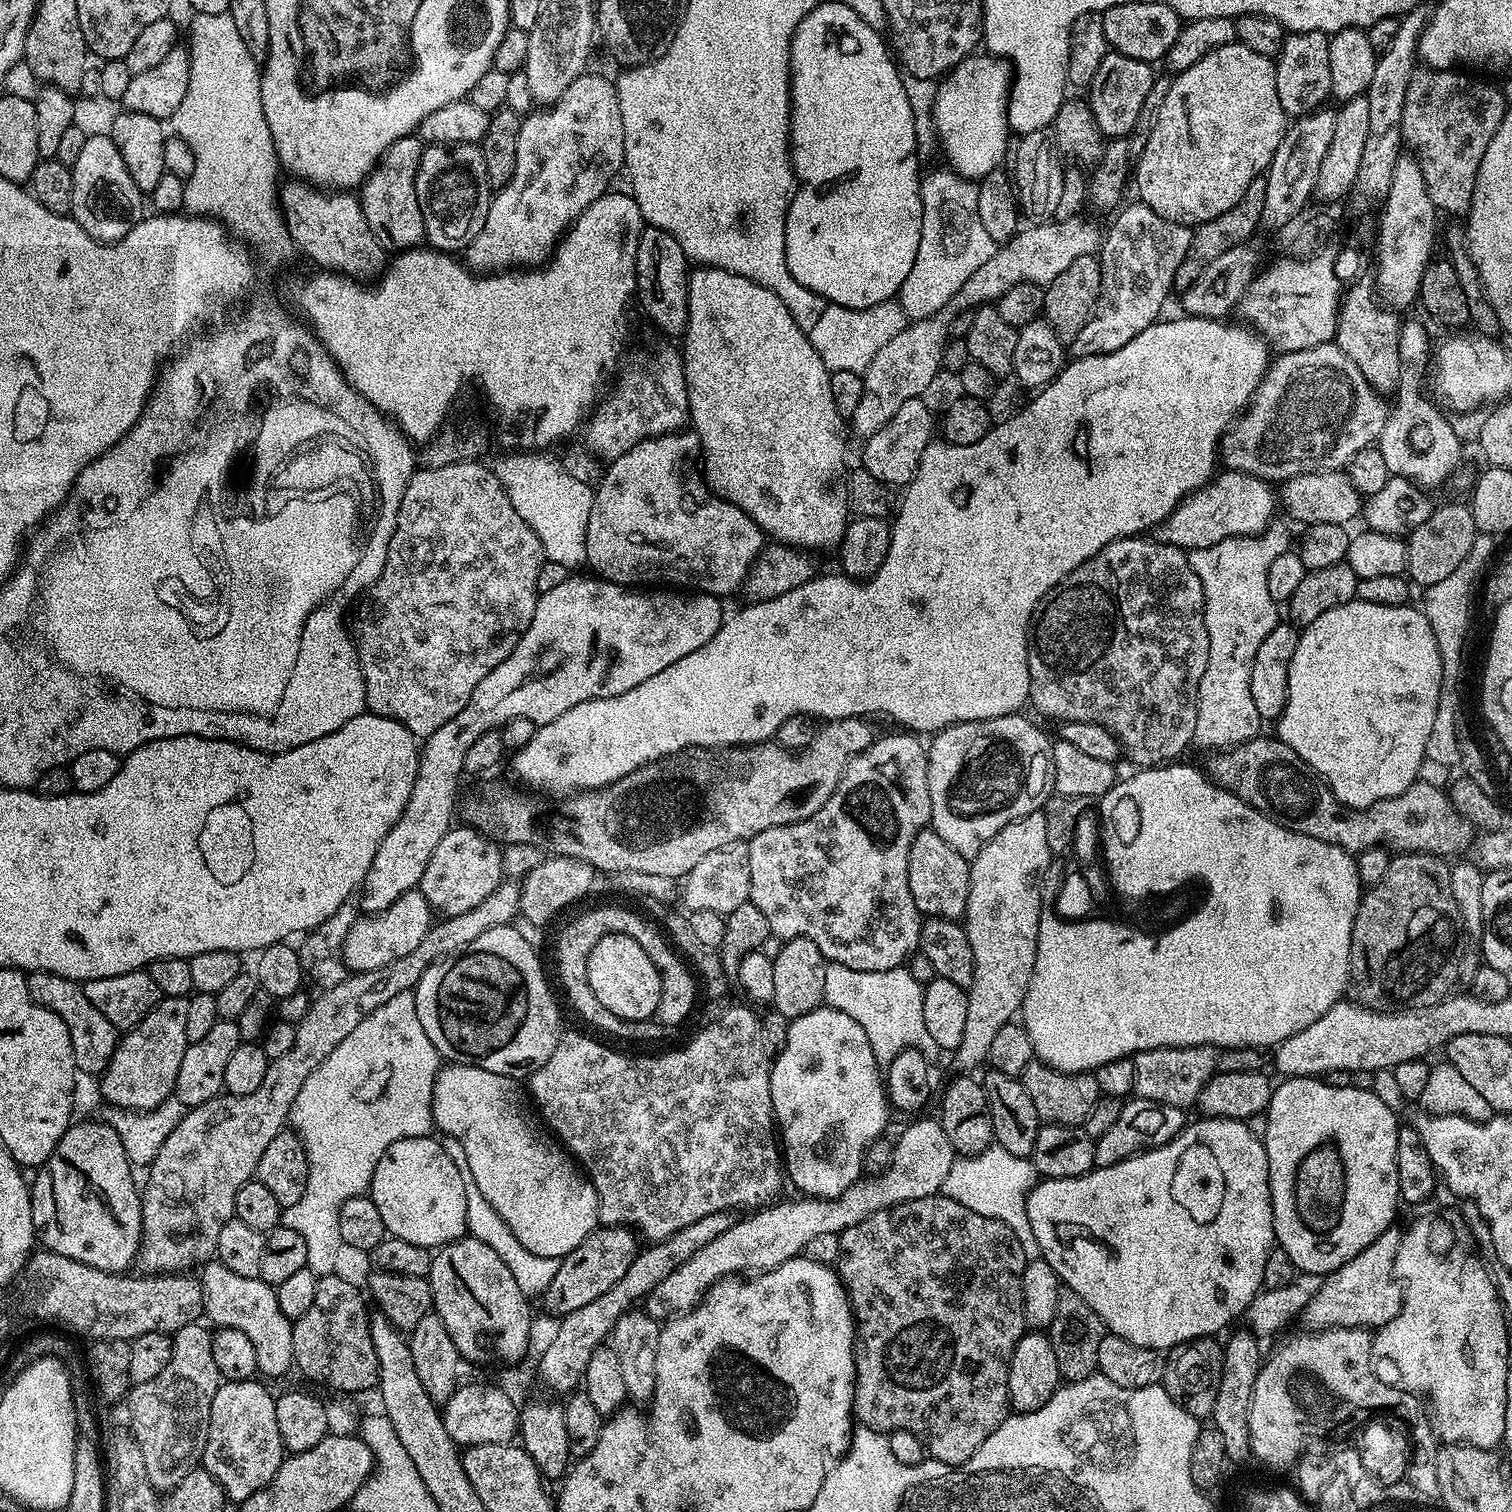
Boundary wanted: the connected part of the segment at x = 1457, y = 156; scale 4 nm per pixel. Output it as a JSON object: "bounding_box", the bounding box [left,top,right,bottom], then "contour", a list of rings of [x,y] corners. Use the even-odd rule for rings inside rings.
{"bounding_box":[1402,66,1506,218],"contour":[[[1418,66],[1410,74],[1410,86],[1406,86],[1406,102],[1402,106],[1404,144],[1414,153],[1421,167],[1426,191],[1434,207],[1441,213],[1449,212],[1452,218],[1468,215],[1478,170],[1482,166],[1482,154],[1486,154],[1486,146],[1490,146],[1490,138],[1494,138],[1506,107],[1503,94],[1494,85],[1472,76],[1475,75],[1451,68]]]}

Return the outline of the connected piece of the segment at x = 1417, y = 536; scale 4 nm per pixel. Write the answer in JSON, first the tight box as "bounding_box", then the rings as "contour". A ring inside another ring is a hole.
{"bounding_box":[1406,504,1477,588],"contour":[[[1444,504],[1433,507],[1430,518],[1422,522],[1406,537],[1408,546],[1407,579],[1420,582],[1425,588],[1438,582],[1446,582],[1450,574],[1462,563],[1462,558],[1470,554],[1470,546],[1474,546],[1477,538],[1476,523],[1471,507],[1464,504]]]}

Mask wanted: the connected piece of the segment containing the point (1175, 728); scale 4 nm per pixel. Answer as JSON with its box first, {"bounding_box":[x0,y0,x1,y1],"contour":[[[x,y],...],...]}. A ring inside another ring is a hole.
{"bounding_box":[1028,535,1210,769],"contour":[[[1143,535],[1127,536],[1124,540],[1110,542],[1094,558],[1082,562],[1078,570],[1074,570],[1058,586],[1054,586],[1040,601],[1038,611],[1030,625],[1028,642],[1028,669],[1030,670],[1031,707],[1036,707],[1044,716],[1055,722],[1094,722],[1106,726],[1110,734],[1119,742],[1125,757],[1136,763],[1141,769],[1155,768],[1175,761],[1188,744],[1194,741],[1194,730],[1198,718],[1198,686],[1202,682],[1202,674],[1206,674],[1208,655],[1210,654],[1210,638],[1204,621],[1204,595],[1202,582],[1198,582],[1198,574],[1194,574],[1194,566],[1190,566],[1188,552],[1174,545],[1164,544],[1157,538],[1145,538]]]}

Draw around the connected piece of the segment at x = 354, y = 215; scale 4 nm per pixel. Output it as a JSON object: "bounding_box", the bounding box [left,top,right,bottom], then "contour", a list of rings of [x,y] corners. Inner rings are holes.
{"bounding_box":[278,178,386,282],"contour":[[[295,178],[281,183],[278,188],[278,203],[284,213],[284,225],[293,245],[300,248],[316,263],[320,270],[339,272],[342,276],[350,276],[361,282],[371,281],[379,277],[386,267],[386,249],[378,242],[374,230],[370,230],[370,222],[366,222],[366,214],[362,214],[362,206],[355,195],[345,194],[340,190],[325,190],[317,185],[309,184]]]}

